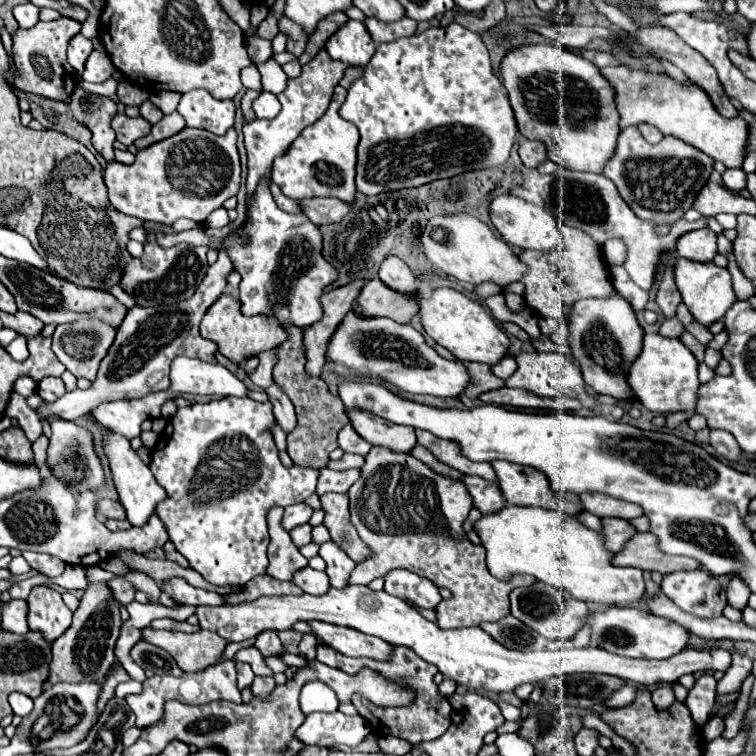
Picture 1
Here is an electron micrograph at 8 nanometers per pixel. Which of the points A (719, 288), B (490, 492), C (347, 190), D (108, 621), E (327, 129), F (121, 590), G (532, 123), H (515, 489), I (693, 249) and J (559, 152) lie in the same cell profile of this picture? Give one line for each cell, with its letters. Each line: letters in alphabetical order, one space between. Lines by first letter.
A
B
C E
D
F
G J
H
I

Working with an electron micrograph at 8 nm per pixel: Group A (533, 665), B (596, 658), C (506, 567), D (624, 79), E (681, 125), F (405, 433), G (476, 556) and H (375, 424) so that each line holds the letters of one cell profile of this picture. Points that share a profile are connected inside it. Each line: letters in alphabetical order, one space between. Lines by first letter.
A B
C
D E
F H
G

